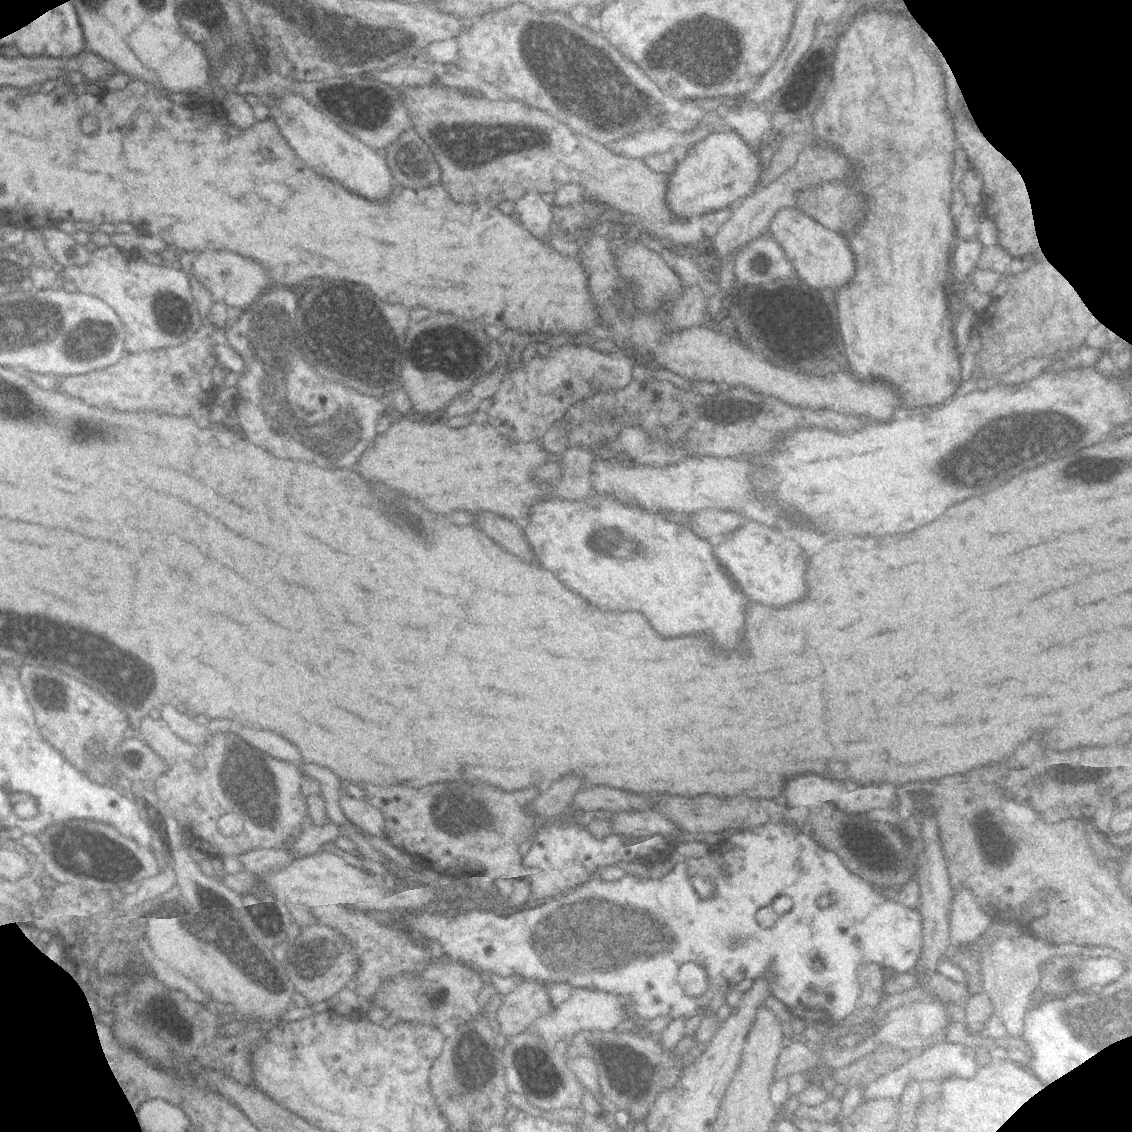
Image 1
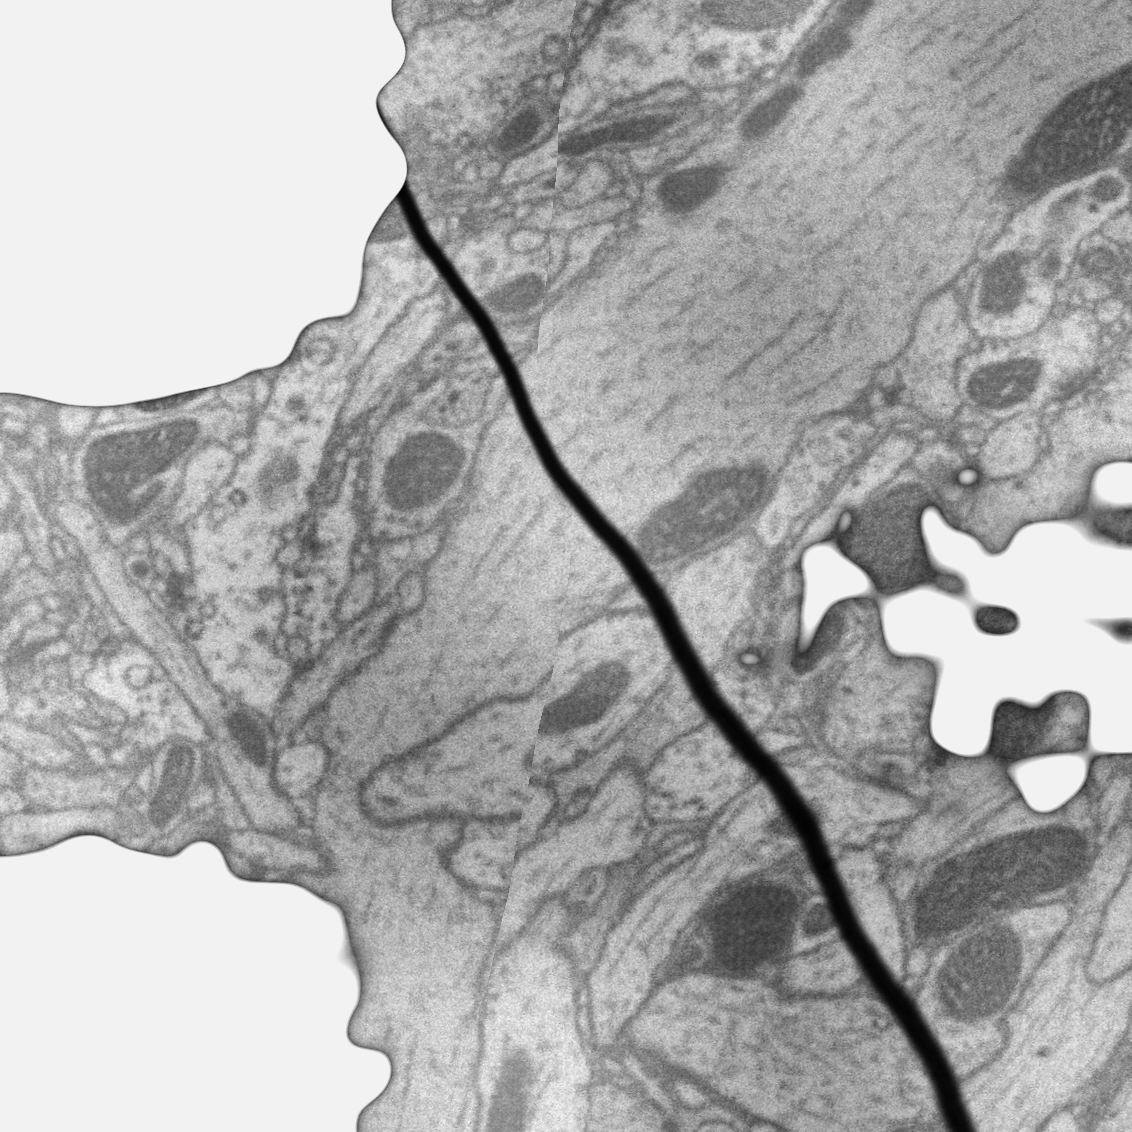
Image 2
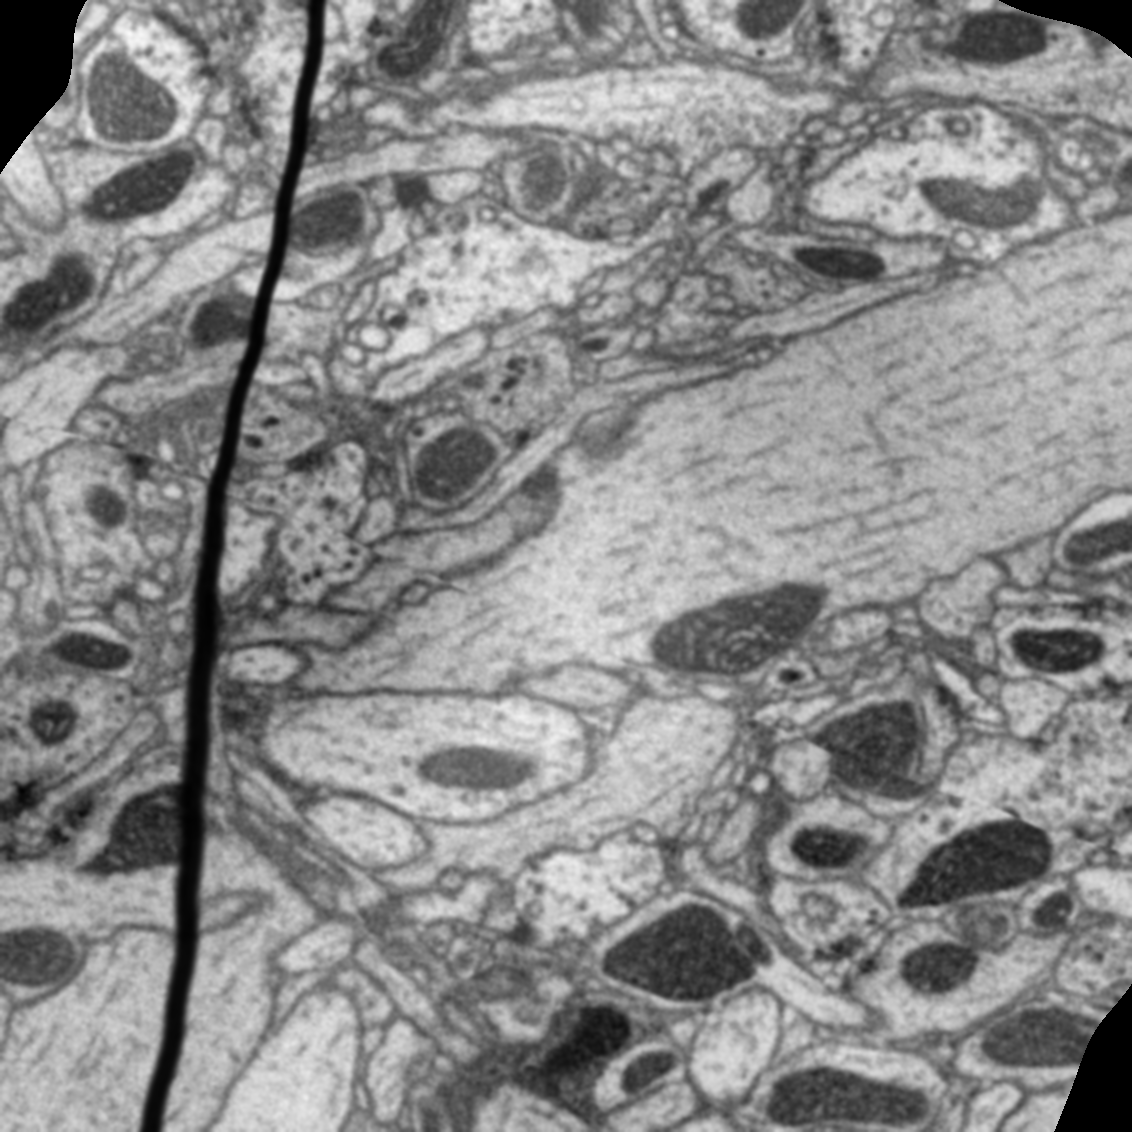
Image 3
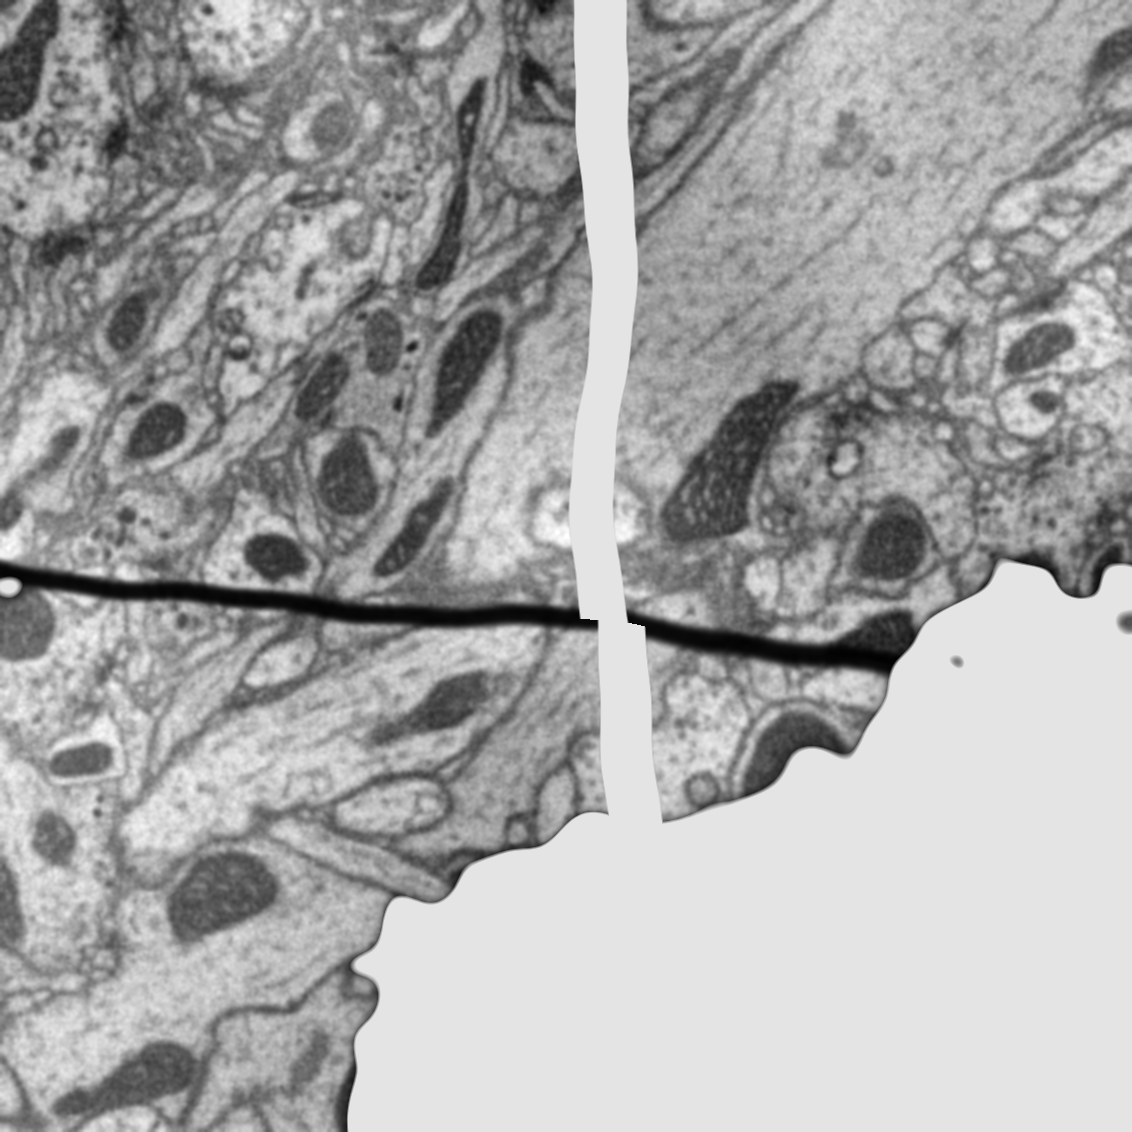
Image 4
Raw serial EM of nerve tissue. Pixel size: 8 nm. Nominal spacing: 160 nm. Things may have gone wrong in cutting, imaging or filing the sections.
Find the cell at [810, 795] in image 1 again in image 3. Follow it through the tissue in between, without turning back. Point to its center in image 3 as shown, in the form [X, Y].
[266, 666]

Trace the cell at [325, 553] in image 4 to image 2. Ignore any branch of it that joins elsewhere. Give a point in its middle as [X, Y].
[356, 600]

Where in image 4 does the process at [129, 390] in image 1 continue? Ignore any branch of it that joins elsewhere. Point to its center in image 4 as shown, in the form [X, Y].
[889, 362]

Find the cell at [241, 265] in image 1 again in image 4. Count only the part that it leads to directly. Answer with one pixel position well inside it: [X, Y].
[1030, 411]

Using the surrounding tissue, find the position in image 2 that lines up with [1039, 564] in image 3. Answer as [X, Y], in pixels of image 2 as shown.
[971, 306]

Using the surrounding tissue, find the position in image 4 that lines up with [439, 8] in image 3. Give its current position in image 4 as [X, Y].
[167, 39]

